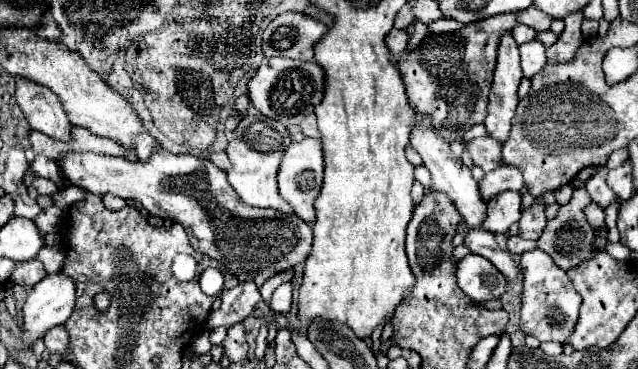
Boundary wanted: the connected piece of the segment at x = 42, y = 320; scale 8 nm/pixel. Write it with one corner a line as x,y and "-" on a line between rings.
64,271
44,277
32,287
24,303
24,345
30,347
36,339
44,337
44,331
54,325
66,323
76,305
76,281

